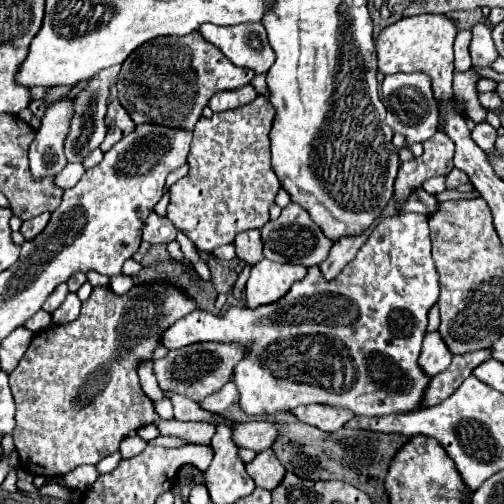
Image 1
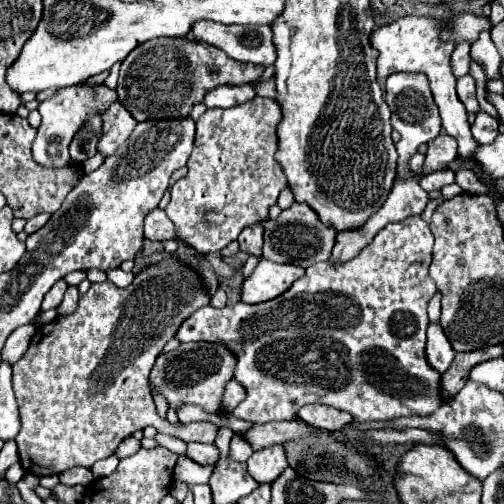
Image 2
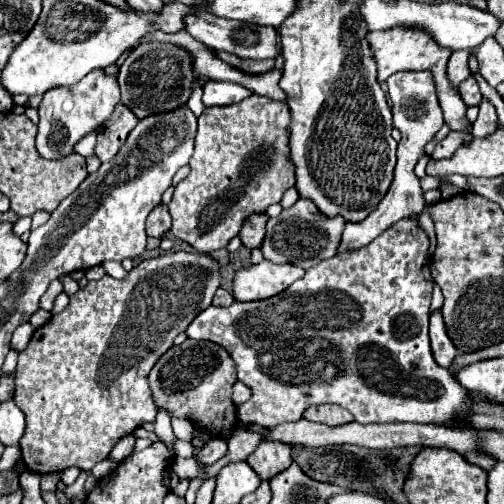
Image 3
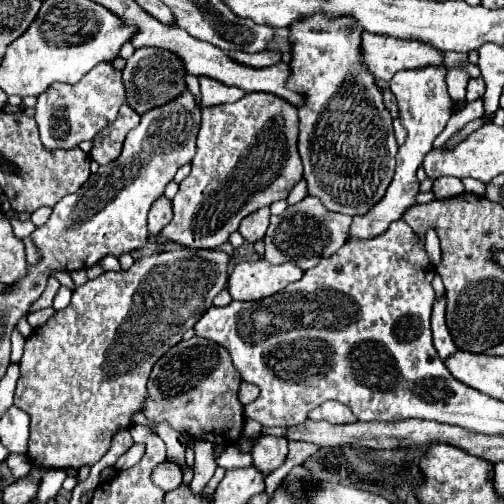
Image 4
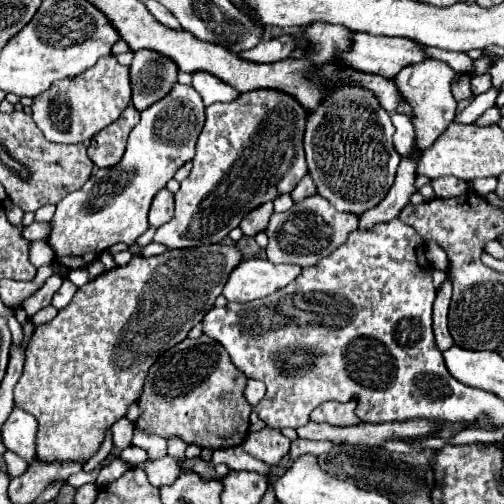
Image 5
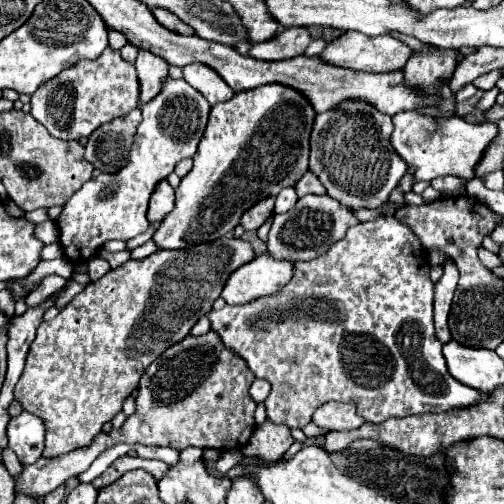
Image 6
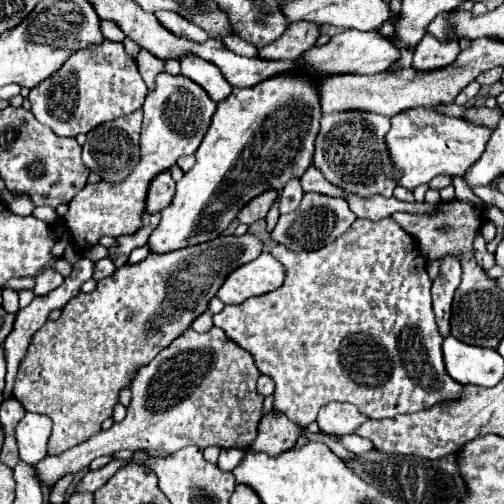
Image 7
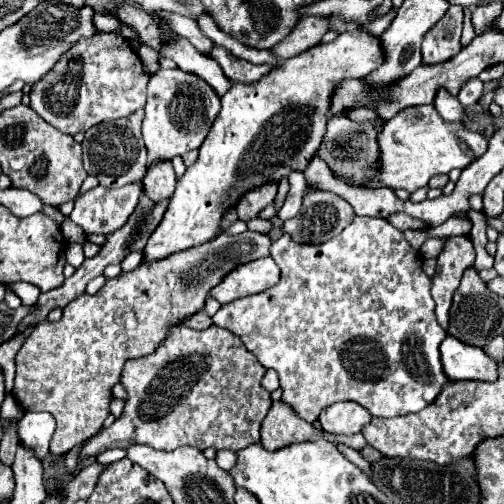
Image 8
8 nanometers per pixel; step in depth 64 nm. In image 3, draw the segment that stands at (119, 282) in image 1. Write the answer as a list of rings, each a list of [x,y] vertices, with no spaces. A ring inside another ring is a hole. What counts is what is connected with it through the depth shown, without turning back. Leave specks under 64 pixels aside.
[[[108,262],[108,264],[104,264],[104,270],[108,276],[112,276],[116,280],[124,280],[128,276],[128,272],[122,268],[120,262]]]

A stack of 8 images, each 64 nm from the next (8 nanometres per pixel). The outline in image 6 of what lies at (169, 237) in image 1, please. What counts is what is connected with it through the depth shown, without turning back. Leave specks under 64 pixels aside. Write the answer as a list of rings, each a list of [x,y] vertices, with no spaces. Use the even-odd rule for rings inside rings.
[[[160,182],[150,198],[150,208],[148,208],[150,224],[162,222],[172,210],[174,210],[174,188],[168,182]]]

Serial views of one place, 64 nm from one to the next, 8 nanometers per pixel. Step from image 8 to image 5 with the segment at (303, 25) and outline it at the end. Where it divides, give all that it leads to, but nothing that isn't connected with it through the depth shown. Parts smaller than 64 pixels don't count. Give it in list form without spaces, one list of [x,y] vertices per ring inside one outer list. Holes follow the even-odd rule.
[[[280,36],[274,40],[262,40],[256,48],[238,52],[240,58],[256,64],[270,64],[288,58],[288,54],[294,50],[294,40],[290,36]]]

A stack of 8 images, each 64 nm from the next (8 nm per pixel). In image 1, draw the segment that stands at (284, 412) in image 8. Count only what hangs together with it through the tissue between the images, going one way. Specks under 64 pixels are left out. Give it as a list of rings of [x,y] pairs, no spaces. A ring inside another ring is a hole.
[[[270,448],[264,452],[258,452],[256,458],[250,464],[246,464],[246,470],[258,488],[264,488],[270,492],[284,480],[284,474],[286,474],[284,466],[276,460],[276,456],[272,456]]]

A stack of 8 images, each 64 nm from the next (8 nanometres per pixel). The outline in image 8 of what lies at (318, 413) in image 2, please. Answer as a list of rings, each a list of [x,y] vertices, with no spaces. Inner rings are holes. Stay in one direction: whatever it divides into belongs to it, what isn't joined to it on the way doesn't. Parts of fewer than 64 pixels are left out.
[[[336,402],[320,412],[320,426],[332,434],[358,434],[372,420],[366,408],[352,402]]]

